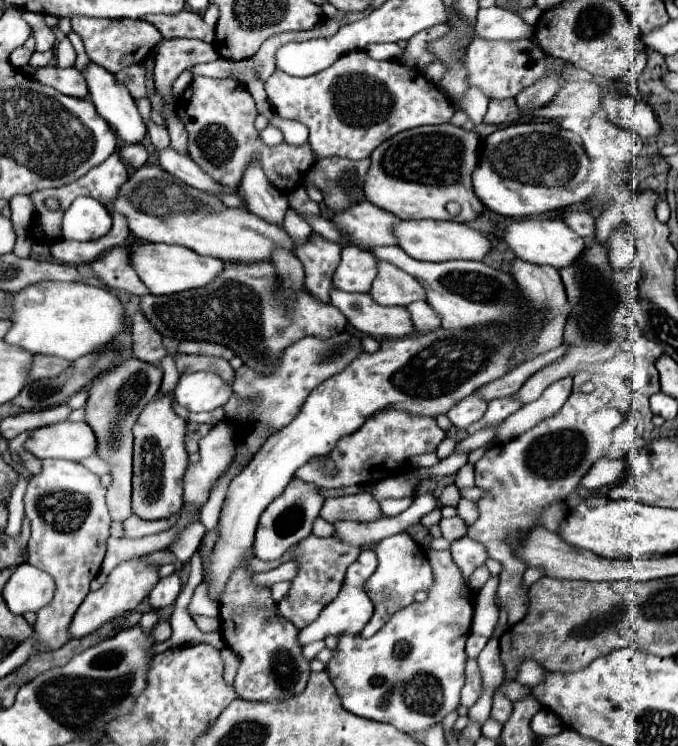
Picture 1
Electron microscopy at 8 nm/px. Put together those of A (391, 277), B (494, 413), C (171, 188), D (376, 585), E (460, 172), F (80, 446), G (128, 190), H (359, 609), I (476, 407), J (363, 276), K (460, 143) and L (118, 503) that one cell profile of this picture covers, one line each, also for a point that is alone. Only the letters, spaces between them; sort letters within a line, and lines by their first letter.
A
B
C G
D
E K
F
H
I
J
L

